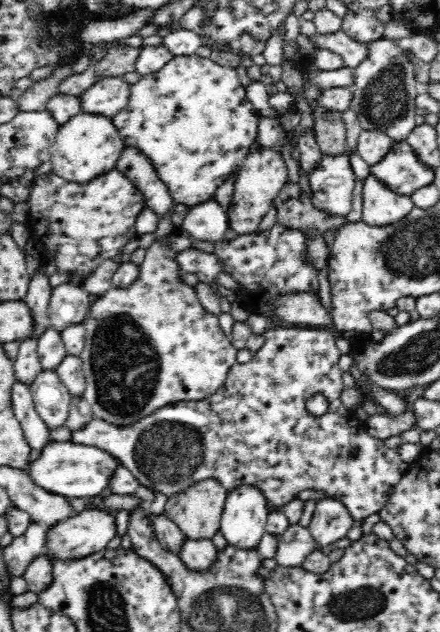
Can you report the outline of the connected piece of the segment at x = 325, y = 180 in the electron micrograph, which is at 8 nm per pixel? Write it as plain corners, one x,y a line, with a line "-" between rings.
346,155
324,156
314,171
310,171
311,202
324,214
345,217
351,210
356,178
349,158

